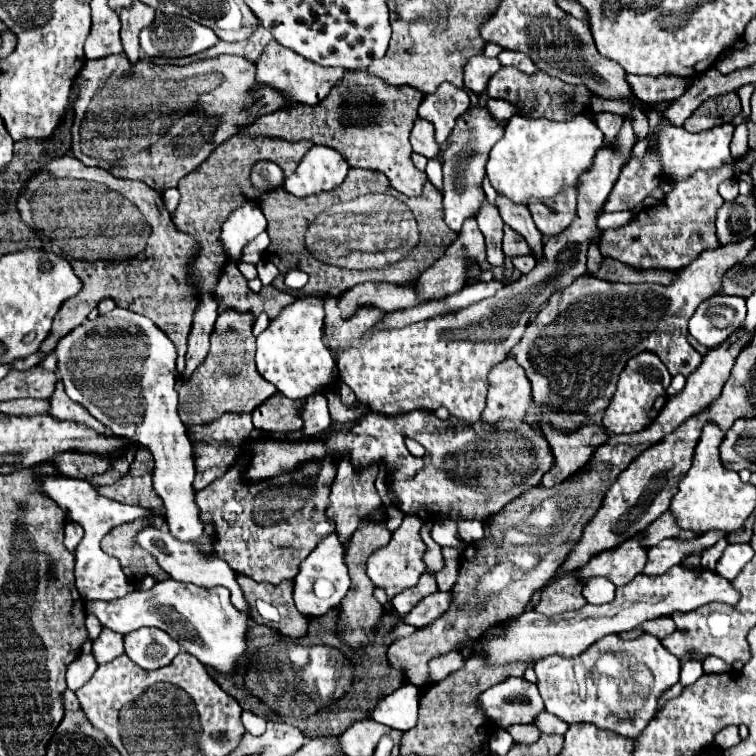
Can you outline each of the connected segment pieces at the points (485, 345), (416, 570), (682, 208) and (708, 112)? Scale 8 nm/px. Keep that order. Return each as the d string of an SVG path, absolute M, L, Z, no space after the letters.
M625 120L623 128L619 132L619 140L615 140L615 148L599 148L599 152L593 158L591 168L579 176L577 216L571 222L571 226L565 228L561 234L545 240L543 258L537 260L537 266L533 268L533 272L523 274L519 280L513 280L513 282L505 284L491 298L475 302L475 304L459 310L457 314L435 316L435 318L423 320L419 324L411 324L407 328L375 330L367 342L361 342L361 336L365 332L373 330L375 322L379 322L379 318L383 314L375 308L359 308L359 314L355 314L355 318L343 322L343 320L339 320L339 308L335 308L337 298L325 296L323 300L325 300L325 338L327 338L327 346L333 346L333 348L345 346L345 350L339 354L339 362L337 362L341 380L373 412L387 412L389 416L393 416L393 414L399 414L399 412L431 410L431 408L435 410L439 406L445 406L451 412L451 416L455 416L455 418L467 420L471 424L475 420L479 420L481 412L483 412L483 406L485 406L485 396L487 396L487 386L489 386L489 382L487 382L489 370L493 366L497 366L499 362L503 362L507 358L509 350L523 338L523 332L529 324L531 314L541 310L547 304L551 294L567 288L577 276L585 274L585 256L587 256L589 240L591 238L599 240L599 236L601 236L601 232L595 228L595 220L597 220L607 196L611 194L611 186L619 178L623 162L627 162L631 158L633 144L635 144L633 124L631 124L631 120Z
M405 516L399 530L391 536L391 542L385 548L379 548L379 552L373 552L371 558L367 560L367 576L371 578L371 582L375 586L381 586L387 590L389 600L397 592L403 592L403 590L415 586L419 582L419 576L427 570L427 566L423 562L423 554L425 554L427 546L423 542L419 530L421 530L421 520L417 516Z
M723 166L719 170L699 170L693 176L675 182L675 188L661 204L643 208L621 228L605 230L599 244L601 254L625 264L635 264L635 268L685 268L701 252L719 248L719 240L715 236L715 212L719 210L719 204L723 204L723 198L719 196L717 186L731 178L731 166Z
M721 94L705 100L683 124L687 132L701 132L713 126L721 126L725 122L733 122L733 118L741 112L741 102L737 94Z

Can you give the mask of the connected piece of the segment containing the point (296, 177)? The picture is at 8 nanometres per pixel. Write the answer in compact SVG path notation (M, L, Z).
M315 146L301 160L293 176L285 180L283 188L299 197L321 194L337 188L349 172L347 162L339 152L327 146Z

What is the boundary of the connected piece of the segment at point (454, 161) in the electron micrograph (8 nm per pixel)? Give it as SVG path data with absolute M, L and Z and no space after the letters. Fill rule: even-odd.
M471 106L455 124L451 136L449 136L449 148L443 152L443 206L445 206L445 222L455 234L461 234L461 226L467 220L467 216L475 216L479 210L481 200L485 198L485 192L481 188L483 176L485 176L485 162L489 150L501 140L505 124L497 124L487 108L483 106Z

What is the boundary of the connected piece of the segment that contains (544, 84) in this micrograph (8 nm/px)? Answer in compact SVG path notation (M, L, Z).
M501 68L491 80L489 80L489 88L487 94L491 98L501 98L507 100L511 104L515 104L523 116L527 118L547 118L547 120L571 120L577 114L585 114L593 120L593 112L591 112L591 90L583 84L573 86L573 84L565 84L559 78L553 78L545 74L545 72L535 72L535 74L525 74L517 68Z

